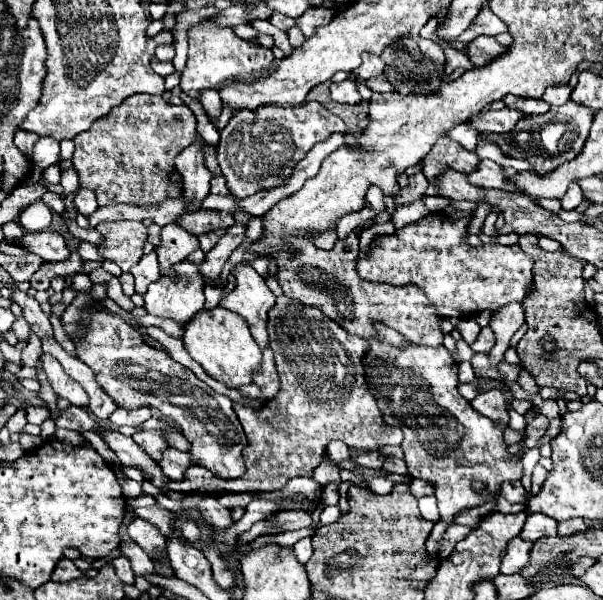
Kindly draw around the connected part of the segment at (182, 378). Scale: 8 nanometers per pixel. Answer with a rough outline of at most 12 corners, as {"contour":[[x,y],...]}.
{"contour":[[93,309],[77,357],[123,409],[155,407],[221,479],[245,473],[233,401]]}

